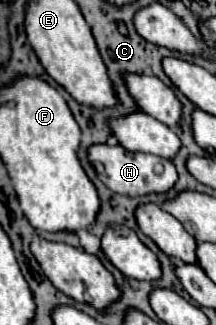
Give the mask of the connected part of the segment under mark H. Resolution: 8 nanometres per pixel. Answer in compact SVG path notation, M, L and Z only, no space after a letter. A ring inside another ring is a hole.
M97 144L89 148L89 160L97 170L97 176L103 180L103 184L113 190L115 194L125 196L145 196L145 194L165 194L169 192L177 182L177 170L171 160L155 156L155 154L141 154L141 152L129 152L123 146L111 146L111 144Z

